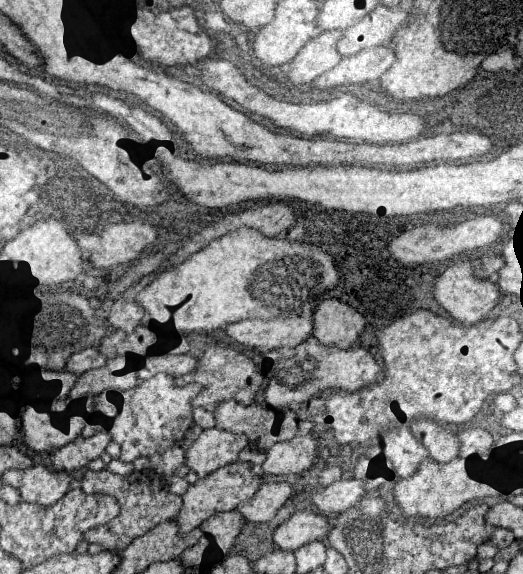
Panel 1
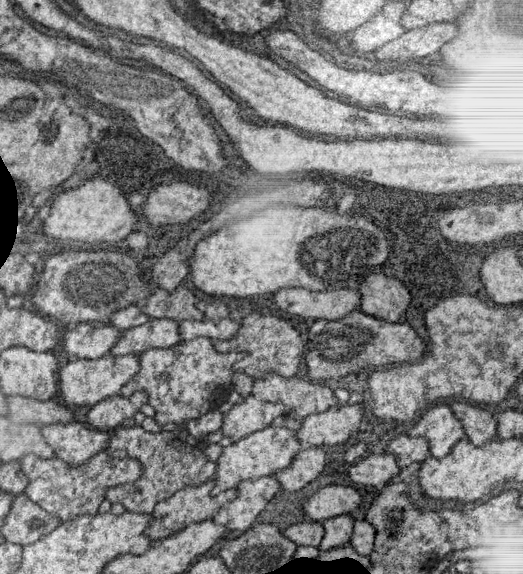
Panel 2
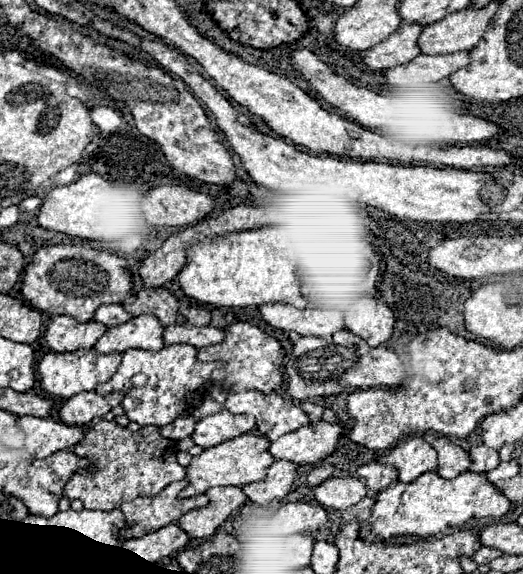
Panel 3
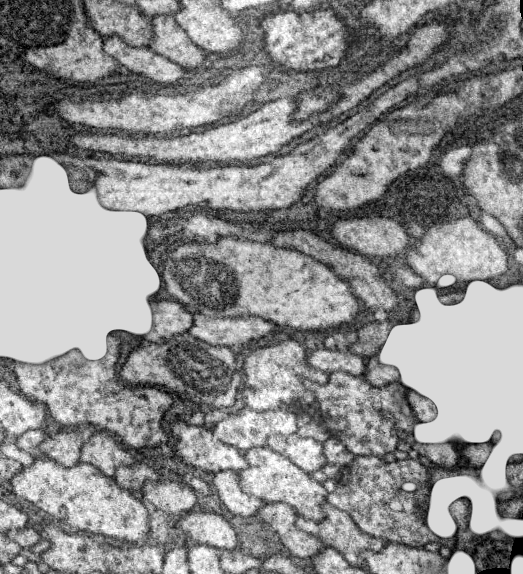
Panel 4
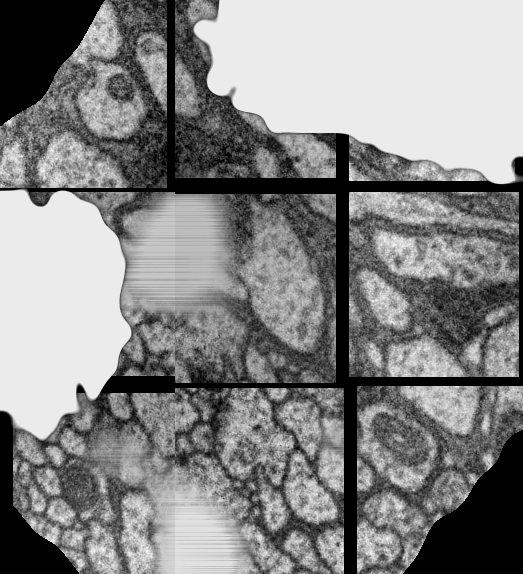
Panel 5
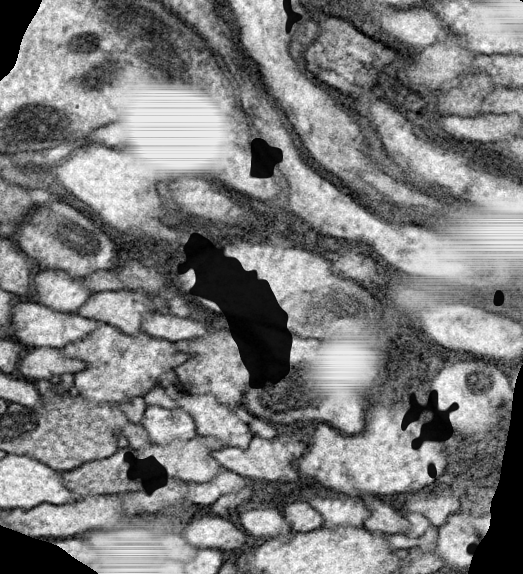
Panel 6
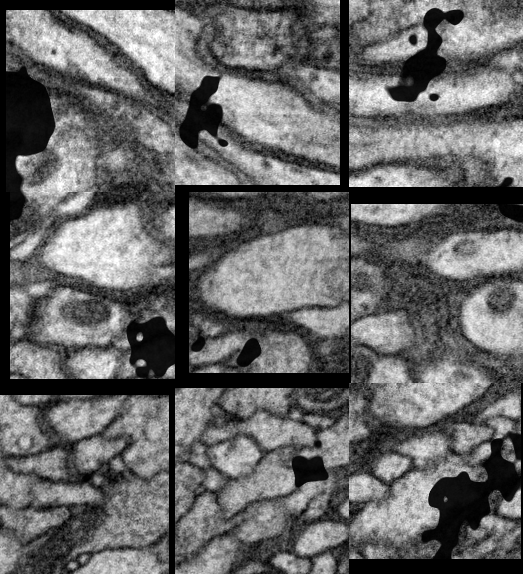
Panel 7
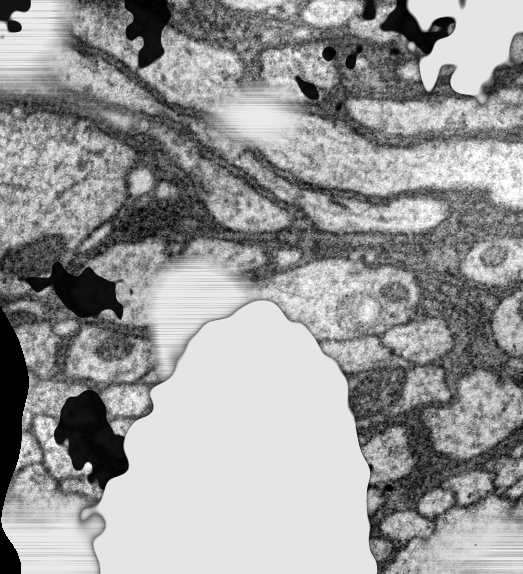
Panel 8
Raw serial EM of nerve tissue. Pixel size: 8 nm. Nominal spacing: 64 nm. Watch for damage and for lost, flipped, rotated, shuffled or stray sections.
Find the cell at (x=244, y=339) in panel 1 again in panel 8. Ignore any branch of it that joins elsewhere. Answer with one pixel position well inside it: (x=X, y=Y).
(x=347, y=356)

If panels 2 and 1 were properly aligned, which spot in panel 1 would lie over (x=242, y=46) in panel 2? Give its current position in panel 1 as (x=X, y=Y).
(x=190, y=80)

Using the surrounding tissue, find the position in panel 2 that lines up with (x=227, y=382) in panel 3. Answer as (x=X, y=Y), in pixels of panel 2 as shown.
(x=254, y=371)

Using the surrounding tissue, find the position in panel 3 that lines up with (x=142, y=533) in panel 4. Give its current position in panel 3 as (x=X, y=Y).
(x=366, y=533)

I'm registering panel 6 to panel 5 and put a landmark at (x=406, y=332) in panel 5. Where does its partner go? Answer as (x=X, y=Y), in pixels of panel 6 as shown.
(x=155, y=186)

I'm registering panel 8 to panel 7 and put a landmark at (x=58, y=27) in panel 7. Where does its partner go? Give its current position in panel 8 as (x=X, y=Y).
(x=71, y=52)

